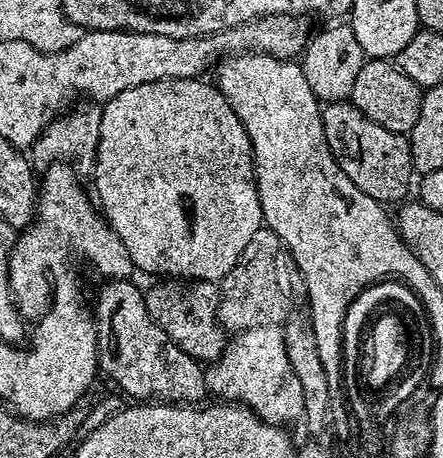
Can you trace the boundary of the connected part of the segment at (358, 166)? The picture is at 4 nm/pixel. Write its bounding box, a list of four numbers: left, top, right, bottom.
[322,101,411,205]

